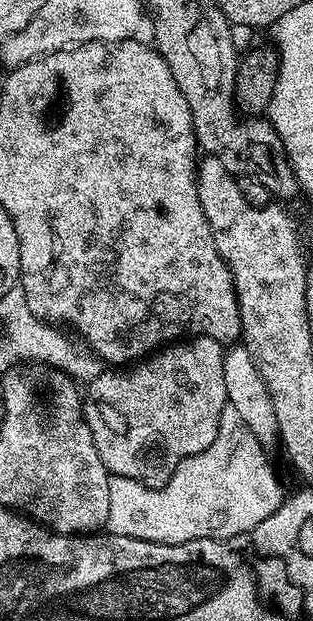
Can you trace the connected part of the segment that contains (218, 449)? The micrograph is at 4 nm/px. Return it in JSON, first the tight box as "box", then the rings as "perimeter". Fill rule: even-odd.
{"box":[108,405,287,543],"perimeter":[[[226,405],[221,410],[221,424],[215,441],[203,453],[187,457],[175,469],[175,473],[161,487],[148,487],[134,479],[112,476],[111,509],[108,530],[115,535],[134,535],[137,539],[152,543],[182,543],[192,539],[230,539],[244,531],[255,529],[259,521],[267,521],[275,509],[279,509],[287,491],[281,488],[281,479],[275,468],[269,464],[266,448],[243,425],[243,417],[235,409]]]}

